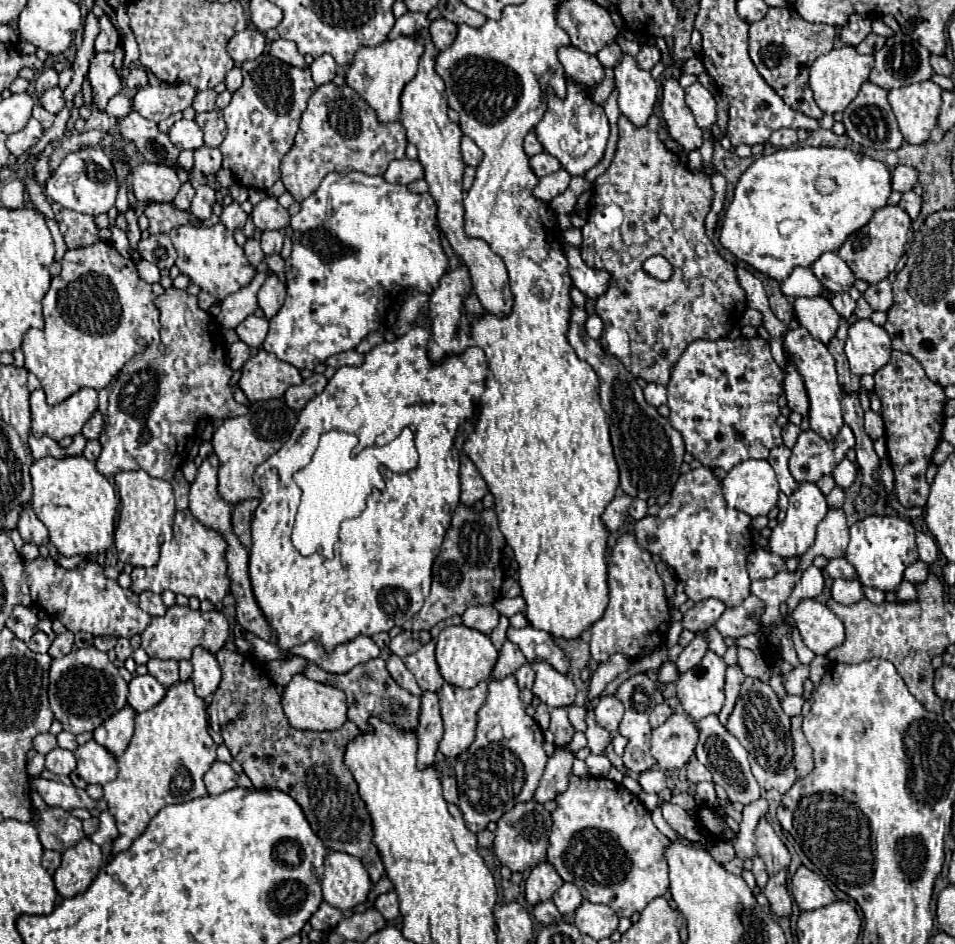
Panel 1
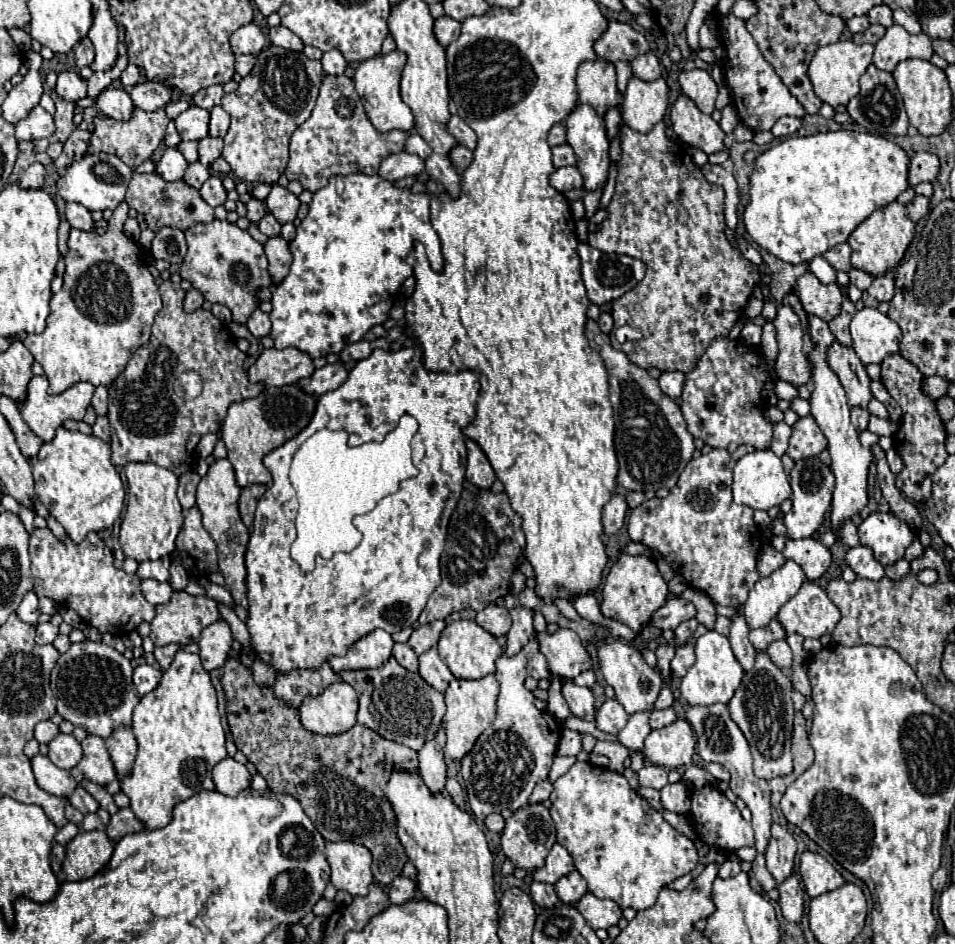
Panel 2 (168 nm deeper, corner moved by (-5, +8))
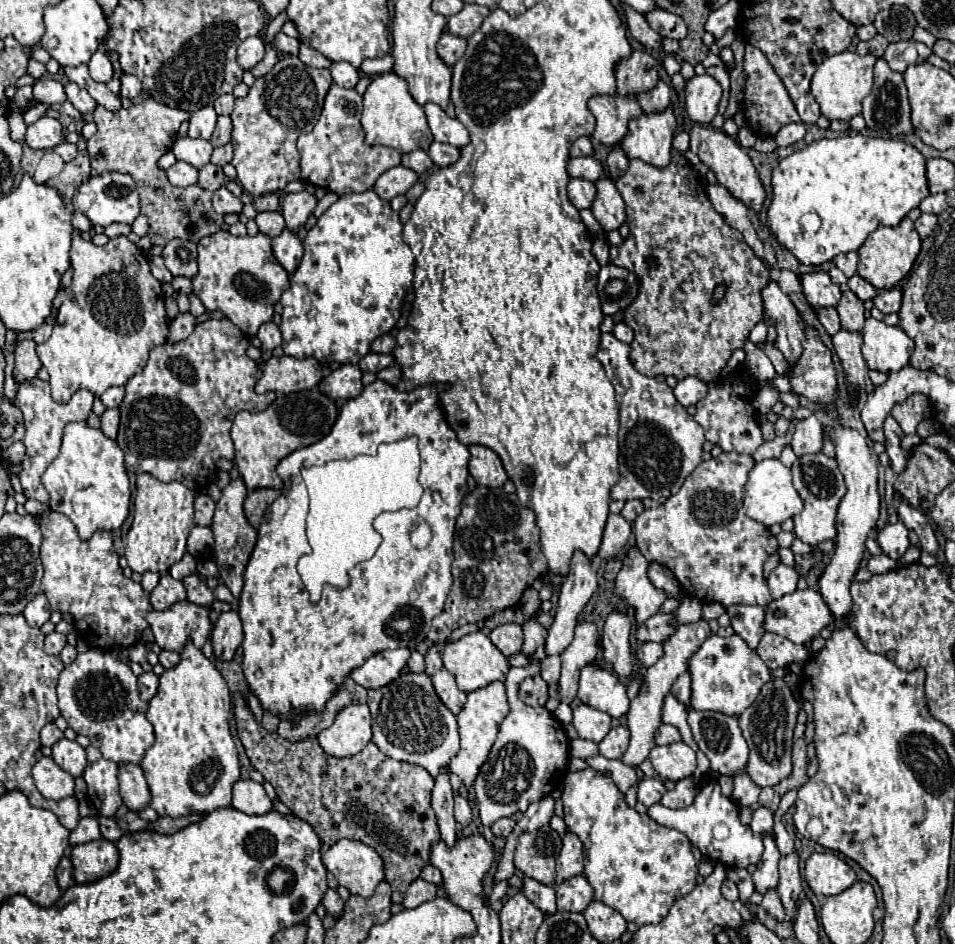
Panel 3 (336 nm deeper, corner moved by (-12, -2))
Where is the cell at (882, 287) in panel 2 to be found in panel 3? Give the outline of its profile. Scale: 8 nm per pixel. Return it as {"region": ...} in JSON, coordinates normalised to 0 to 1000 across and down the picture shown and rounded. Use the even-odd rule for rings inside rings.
{"region":[[[935,304],[935,306],[927,306],[927,308],[920,308],[920,313],[914,317],[916,325],[929,334],[929,332],[939,332],[941,325],[943,325],[943,306]]]}

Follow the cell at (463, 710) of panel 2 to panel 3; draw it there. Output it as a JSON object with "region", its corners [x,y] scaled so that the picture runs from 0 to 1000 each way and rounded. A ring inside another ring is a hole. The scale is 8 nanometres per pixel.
{"region":[[[518,721],[510,728],[504,728],[499,732],[493,732],[489,736],[489,745],[485,747],[485,751],[479,757],[479,766],[481,766],[481,781],[483,781],[483,793],[481,798],[472,804],[470,808],[470,817],[476,819],[483,829],[487,832],[495,832],[502,813],[508,808],[514,789],[520,783],[520,772],[525,768],[525,764],[529,762],[529,757],[533,755],[533,745],[531,745],[531,736],[529,736],[529,728],[525,721]]]}

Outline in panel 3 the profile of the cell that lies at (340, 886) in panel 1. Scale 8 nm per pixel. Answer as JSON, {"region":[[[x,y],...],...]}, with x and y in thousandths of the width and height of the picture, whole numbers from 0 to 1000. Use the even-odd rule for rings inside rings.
{"region":[[[365,889],[353,891],[338,904],[342,923],[351,927],[355,938],[363,940],[365,946],[388,950],[393,940],[401,933],[401,912],[388,897],[370,893]]]}

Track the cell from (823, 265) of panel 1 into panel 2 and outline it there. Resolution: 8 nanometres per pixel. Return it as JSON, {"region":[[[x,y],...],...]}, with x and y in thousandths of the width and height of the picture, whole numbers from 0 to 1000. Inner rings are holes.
{"region":[[[880,257],[880,260],[871,262],[871,264],[867,264],[867,266],[863,268],[863,274],[865,274],[875,287],[890,287],[890,285],[892,285],[892,281],[890,281],[890,268],[892,268],[890,260],[888,260],[888,257]]]}

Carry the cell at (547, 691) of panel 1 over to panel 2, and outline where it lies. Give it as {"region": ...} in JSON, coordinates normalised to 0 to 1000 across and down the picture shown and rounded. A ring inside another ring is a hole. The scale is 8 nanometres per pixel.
{"region":[[[588,719],[588,736],[597,749],[597,755],[601,760],[622,764],[624,751],[622,751],[622,736],[616,728],[605,728],[595,719]]]}

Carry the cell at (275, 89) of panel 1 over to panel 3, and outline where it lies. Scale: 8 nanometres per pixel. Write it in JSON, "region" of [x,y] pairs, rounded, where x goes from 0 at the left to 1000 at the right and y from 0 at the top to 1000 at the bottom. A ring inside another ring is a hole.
{"region":[[[298,58],[288,67],[288,71],[280,79],[267,84],[259,103],[246,105],[246,115],[242,120],[242,126],[244,126],[244,149],[242,151],[246,158],[246,166],[242,173],[248,179],[250,196],[261,207],[273,209],[277,204],[290,204],[290,202],[296,202],[301,194],[313,190],[313,160],[309,151],[313,143],[328,139],[328,132],[336,122],[338,107],[340,107],[340,101],[347,88],[349,84],[347,84],[345,73],[326,73],[324,69],[315,67],[313,60]]]}

